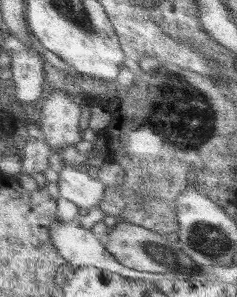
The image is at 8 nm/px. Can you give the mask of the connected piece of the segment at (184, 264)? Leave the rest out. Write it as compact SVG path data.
M121 222L109 229L105 250L110 253L120 264L140 272L154 272L168 274L172 270L175 272L194 275L204 264L198 264L190 258L182 246L180 239L177 243L168 243L166 235L144 228L143 226Z

